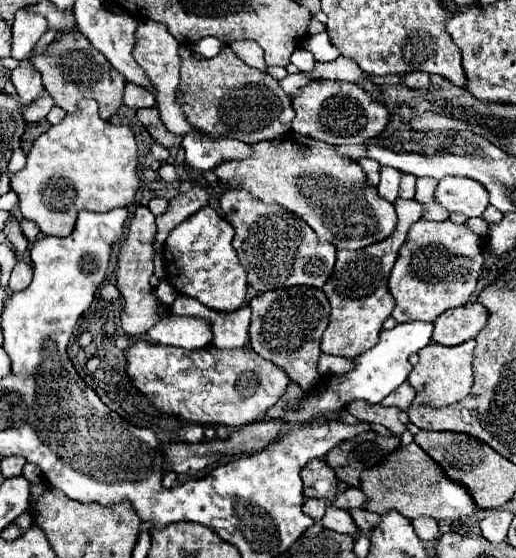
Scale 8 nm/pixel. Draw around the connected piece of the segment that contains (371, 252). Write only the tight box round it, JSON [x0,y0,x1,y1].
[320,198,424,357]

